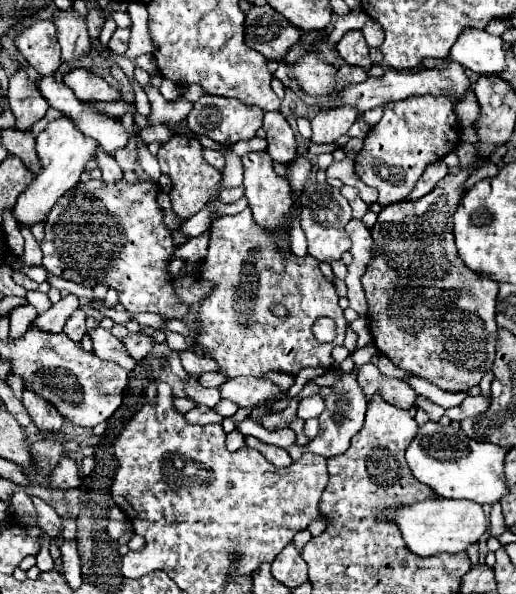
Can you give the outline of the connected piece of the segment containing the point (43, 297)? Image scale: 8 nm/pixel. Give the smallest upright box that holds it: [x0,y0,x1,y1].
[25,290,52,315]

